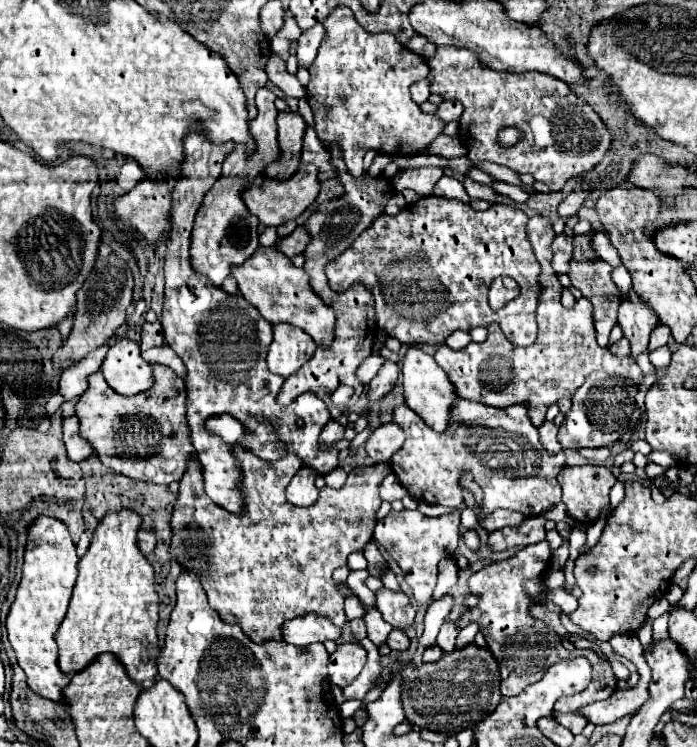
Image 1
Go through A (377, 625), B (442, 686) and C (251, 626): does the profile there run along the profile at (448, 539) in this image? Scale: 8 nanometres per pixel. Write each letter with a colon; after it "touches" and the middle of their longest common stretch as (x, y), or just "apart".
A: apart
B: apart
C: touches (373, 528)

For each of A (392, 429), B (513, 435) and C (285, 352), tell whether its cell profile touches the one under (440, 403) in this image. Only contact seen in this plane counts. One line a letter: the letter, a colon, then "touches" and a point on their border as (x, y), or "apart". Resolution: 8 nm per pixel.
A: apart
B: touches (427, 424)
C: apart

